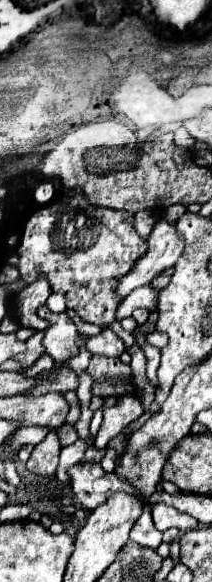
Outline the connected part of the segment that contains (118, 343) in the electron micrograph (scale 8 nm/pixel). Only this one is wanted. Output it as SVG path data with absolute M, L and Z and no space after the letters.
M104 330L98 336L90 336L86 348L90 354L102 354L102 356L114 356L114 358L126 350L122 338L112 330Z

